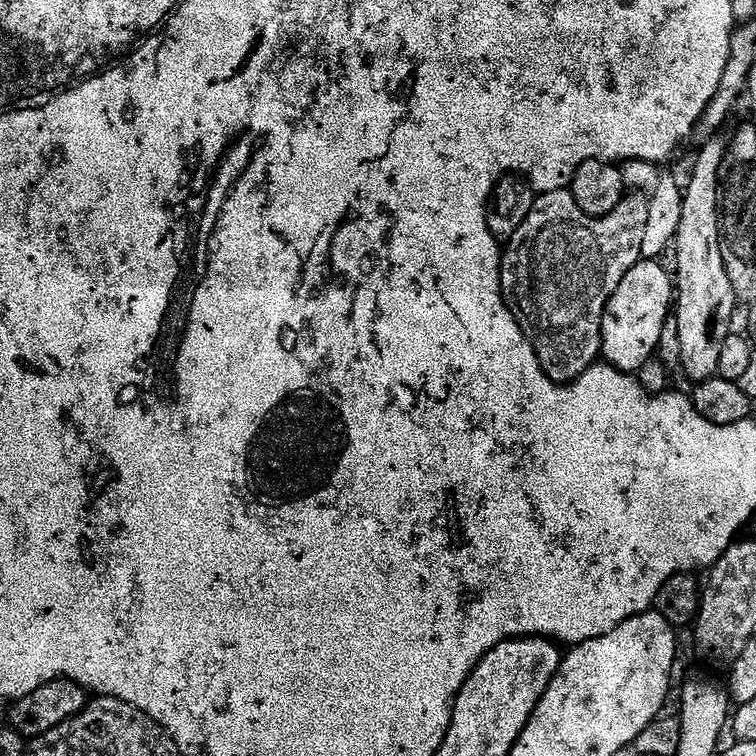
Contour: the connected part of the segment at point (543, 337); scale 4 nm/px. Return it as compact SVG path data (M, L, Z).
M571 191L563 192L545 192L537 195L532 201L532 209L526 218L526 222L522 222L518 226L518 230L514 235L507 239L506 247L503 249L500 257L500 293L504 295L506 306L514 314L514 318L520 324L520 329L526 334L526 338L532 344L534 354L538 358L540 368L545 374L551 378L555 384L570 384L578 379L586 369L591 368L597 363L602 356L602 318L606 306L610 302L610 298L614 294L614 290L618 290L618 282L622 282L622 278L626 278L626 274L635 264L639 264L642 259L642 241L645 239L645 231L647 224L648 202L643 195L628 194L625 195L623 202L618 207L605 216L585 216L583 210L576 207Z

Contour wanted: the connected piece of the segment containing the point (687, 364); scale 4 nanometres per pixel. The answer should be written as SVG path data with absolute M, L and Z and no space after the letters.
M723 135L709 136L703 141L700 153L696 156L696 165L692 168L692 177L683 189L684 205L682 218L678 225L674 241L676 250L676 272L674 268L674 324L676 320L676 340L680 343L680 364L692 382L713 379L718 373L718 353L722 351L722 342L733 331L732 315L738 309L738 301L730 286L726 266L722 262L720 249L720 171L722 158L726 156L728 140Z

